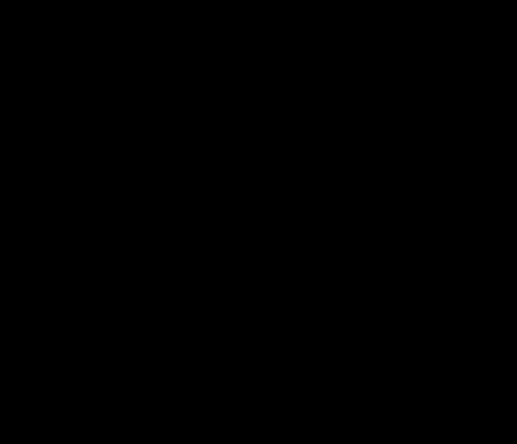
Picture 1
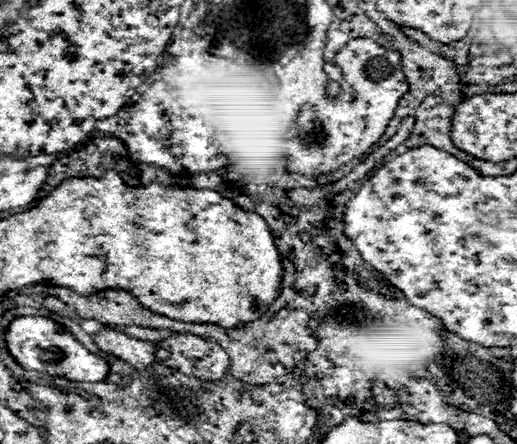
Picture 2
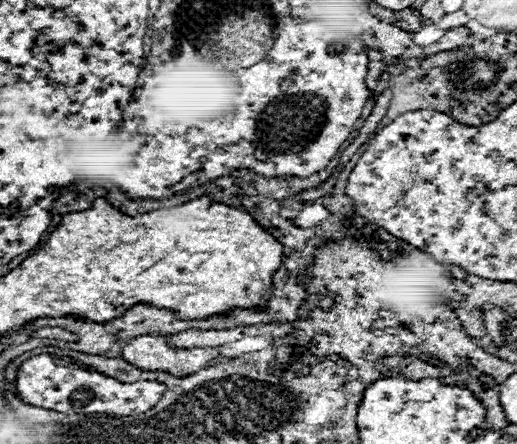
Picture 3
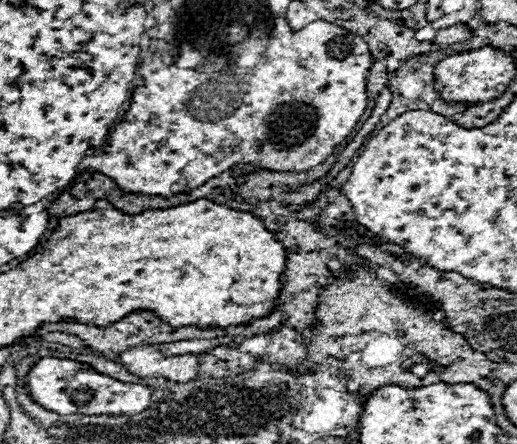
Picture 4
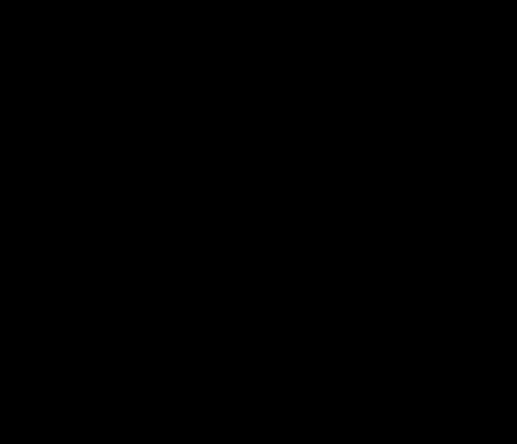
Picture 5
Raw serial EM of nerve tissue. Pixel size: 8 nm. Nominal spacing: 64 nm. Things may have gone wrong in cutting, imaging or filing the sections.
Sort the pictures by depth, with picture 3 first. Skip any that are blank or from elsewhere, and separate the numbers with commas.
3, 4, 2

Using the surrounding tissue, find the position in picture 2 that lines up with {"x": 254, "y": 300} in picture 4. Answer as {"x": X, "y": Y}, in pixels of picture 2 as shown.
{"x": 238, "y": 297}

